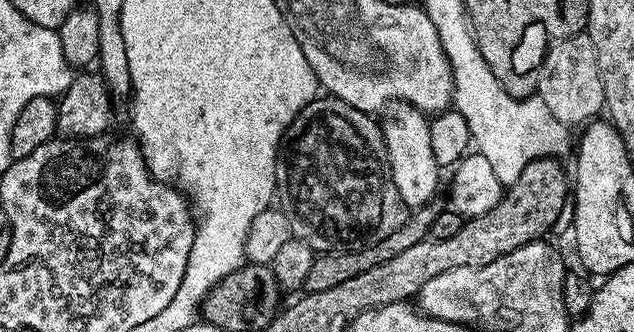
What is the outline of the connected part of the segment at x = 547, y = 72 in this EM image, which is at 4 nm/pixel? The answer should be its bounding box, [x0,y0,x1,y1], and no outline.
[536,32,604,127]

